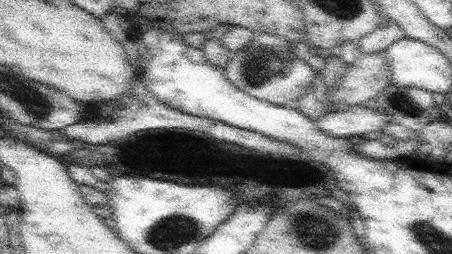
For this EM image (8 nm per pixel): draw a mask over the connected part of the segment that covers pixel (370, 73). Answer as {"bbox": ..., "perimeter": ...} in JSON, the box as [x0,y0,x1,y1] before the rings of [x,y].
{"bbox":[328,51,392,109],"perimeter":[[[386,51],[360,55],[344,73],[338,89],[328,91],[328,97],[336,109],[366,105],[368,101],[374,101],[390,85],[390,81],[392,71]]]}

